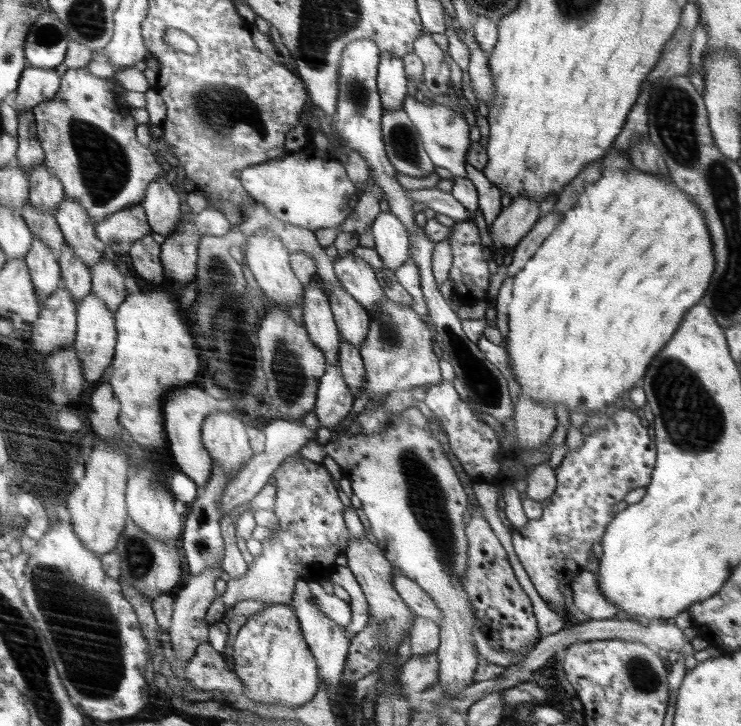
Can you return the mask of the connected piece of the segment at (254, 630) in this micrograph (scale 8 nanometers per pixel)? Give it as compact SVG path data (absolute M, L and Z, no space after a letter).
M267 603L262 611L250 616L240 627L236 636L232 669L244 682L243 693L252 701L264 704L280 704L284 707L298 708L312 701L320 688L321 675L318 674L318 662L301 632L301 623L295 611L288 604Z

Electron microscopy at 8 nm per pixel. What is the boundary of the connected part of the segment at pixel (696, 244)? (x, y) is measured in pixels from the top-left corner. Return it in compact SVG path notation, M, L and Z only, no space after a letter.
M630 168L628 172L624 170L606 170L602 176L588 188L584 188L578 198L578 204L571 210L563 214L562 221L550 234L549 238L538 248L534 256L526 262L526 265L514 276L512 286L512 296L508 304L508 337L504 343L509 347L510 365L514 372L516 381L520 383L521 393L530 395L536 403L564 403L569 412L578 410L592 414L594 410L604 412L608 404L616 400L622 392L630 390L634 384L638 384L654 358L658 350L662 350L664 344L671 340L670 336L676 333L682 318L686 312L700 302L700 298L706 294L706 288L710 286L712 272L716 268L714 260L714 250L712 250L712 238L704 220L702 210L690 202L690 196L686 196L682 190L672 180L664 182L654 176L640 172L636 168Z

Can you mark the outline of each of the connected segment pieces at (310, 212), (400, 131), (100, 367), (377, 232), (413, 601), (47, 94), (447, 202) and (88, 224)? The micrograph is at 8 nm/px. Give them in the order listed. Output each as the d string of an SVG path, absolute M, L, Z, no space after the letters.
M302 150L278 161L270 160L250 165L241 170L240 185L256 203L267 206L268 211L287 224L302 226L313 232L318 229L339 227L353 213L356 206L356 188L346 176L338 160L310 156Z
M403 107L394 111L384 109L381 124L386 154L394 169L416 178L426 178L435 172L435 166L422 146L418 129Z
M92 291L79 306L79 330L77 334L77 350L84 364L84 373L86 373L86 385L98 384L102 378L107 378L104 372L108 370L108 366L113 365L117 358L118 345L118 323L117 312L112 311L106 303L106 299L102 299L96 291Z
M380 211L371 229L376 242L374 249L383 261L383 268L395 272L409 257L409 238L404 224L389 211Z
M395 571L393 586L417 616L426 617L440 626L440 610L436 608L436 602L420 588L419 584L416 584L416 582L402 575L400 572Z
M29 66L17 90L18 96L15 103L18 112L34 109L38 105L54 99L60 92L62 80L63 77L55 68Z
M437 186L435 188L406 190L406 195L409 196L410 201L425 204L426 208L432 209L436 211L436 213L446 215L454 219L455 222L474 219L483 224L479 214L471 214L462 203L452 197L452 193L444 192L438 189Z
M66 196L59 206L57 218L67 243L75 248L76 253L86 263L90 263L91 268L100 263L107 245L98 237L97 223L92 219L87 206Z

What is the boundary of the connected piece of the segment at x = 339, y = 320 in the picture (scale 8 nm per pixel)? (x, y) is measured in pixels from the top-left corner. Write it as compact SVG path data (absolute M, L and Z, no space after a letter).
M341 284L328 295L340 337L351 342L355 348L359 348L368 333L370 322L368 312L348 291L341 287Z

